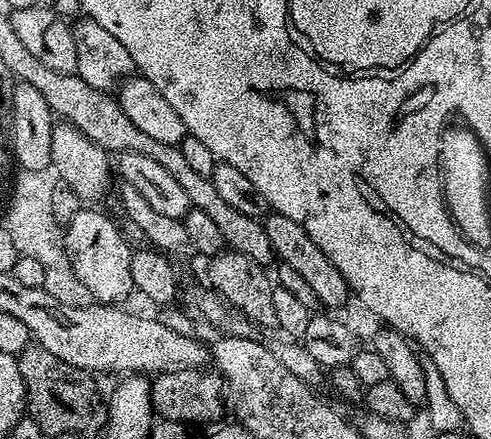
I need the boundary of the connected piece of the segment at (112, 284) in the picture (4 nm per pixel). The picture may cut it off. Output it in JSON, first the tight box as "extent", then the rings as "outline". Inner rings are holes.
{"extent":[63,208,133,304],"outline":[[[80,208],[69,220],[63,231],[64,246],[68,250],[68,259],[74,268],[74,276],[86,288],[90,288],[93,299],[100,304],[123,303],[124,294],[133,293],[130,276],[130,260],[133,247],[128,246],[124,234],[103,214],[100,208]]]}

